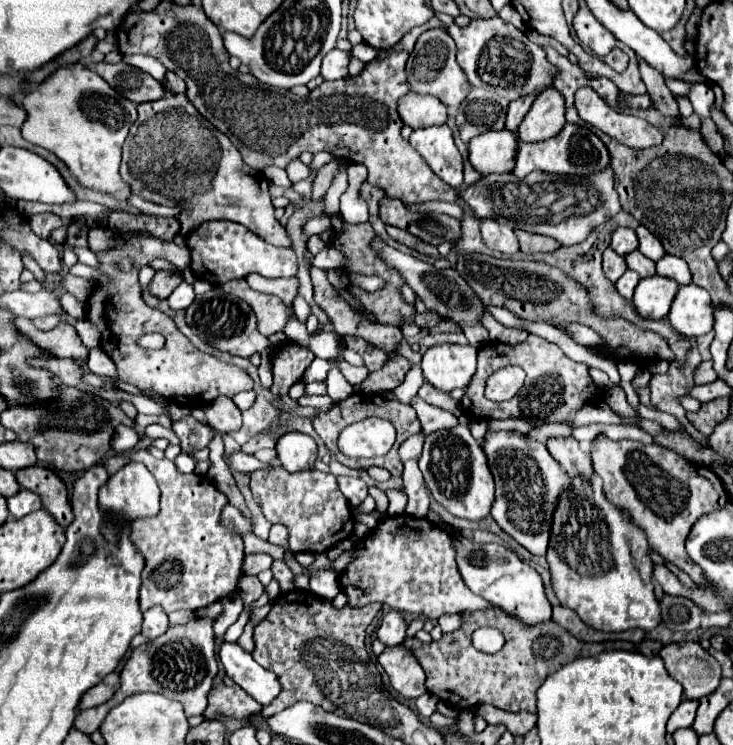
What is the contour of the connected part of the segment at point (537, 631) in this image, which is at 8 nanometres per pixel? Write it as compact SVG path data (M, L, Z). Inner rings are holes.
M498 608L460 612L460 620L462 626L458 630L442 634L440 640L432 640L430 644L408 638L404 640L404 648L416 656L426 672L426 690L450 708L468 710L478 704L492 704L506 712L536 712L536 690L546 680L546 676L560 670L578 656L590 656L590 644L576 640L556 622L522 628L522 624L510 620L510 616ZM480 626L492 626L504 634L506 644L500 652L484 654L472 646L470 634Z

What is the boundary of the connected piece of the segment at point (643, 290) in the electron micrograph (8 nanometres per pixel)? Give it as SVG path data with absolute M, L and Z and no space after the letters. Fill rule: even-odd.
M658 274L652 278L642 278L634 292L634 306L640 316L662 320L666 318L676 292L678 284L674 284L670 278L662 278Z

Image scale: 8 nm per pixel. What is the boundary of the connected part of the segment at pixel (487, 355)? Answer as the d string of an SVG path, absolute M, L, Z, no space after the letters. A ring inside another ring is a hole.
M530 334L520 344L504 344L504 342L488 342L478 350L478 370L472 376L470 384L466 386L466 398L468 398L468 412L478 418L524 418L528 422L538 424L542 422L570 422L574 412L590 404L592 400L600 400L604 396L604 390L594 384L594 380L588 374L588 366L570 360L556 344ZM506 364L520 364L526 372L526 382L518 390L518 394L506 402L492 402L484 396L484 384L486 376L490 372L496 372L498 368Z

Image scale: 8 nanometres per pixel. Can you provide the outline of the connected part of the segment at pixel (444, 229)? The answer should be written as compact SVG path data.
M386 196L380 202L380 220L384 224L402 228L434 246L442 244L444 240L460 238L460 220L436 212L414 212L398 198Z

